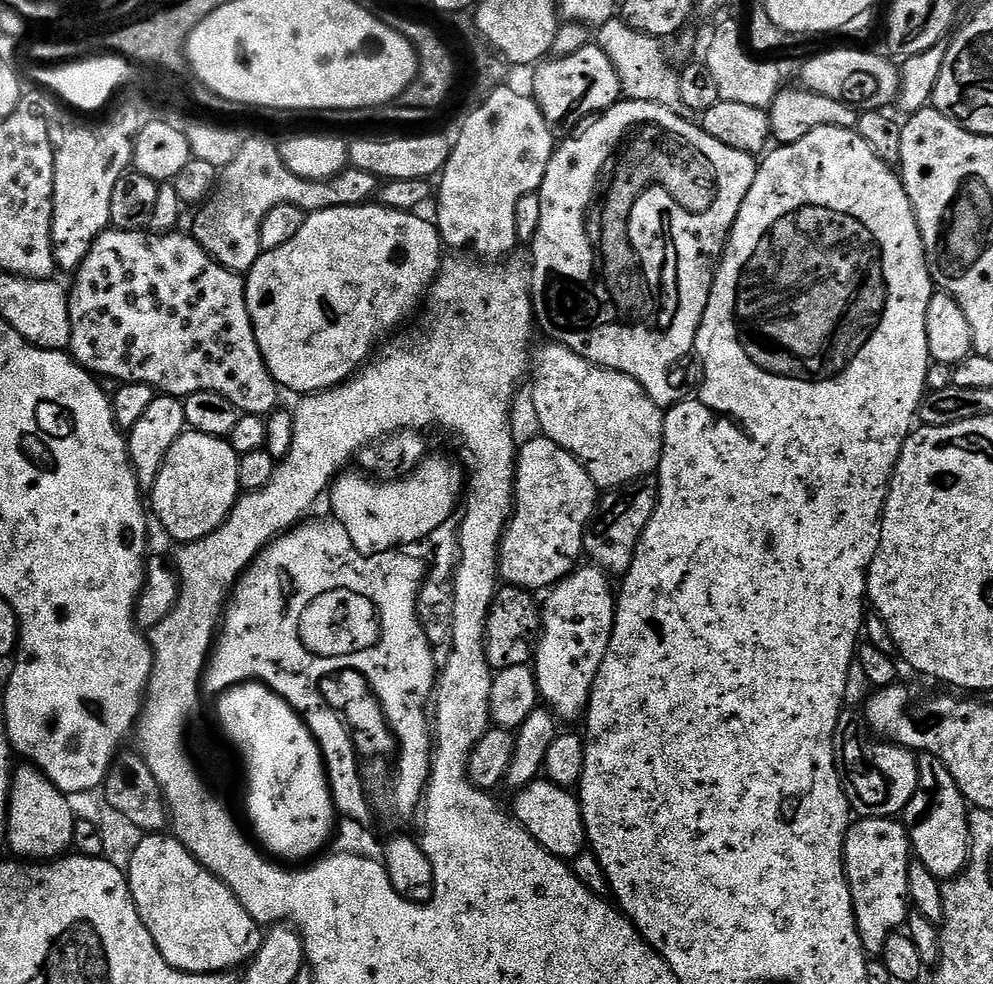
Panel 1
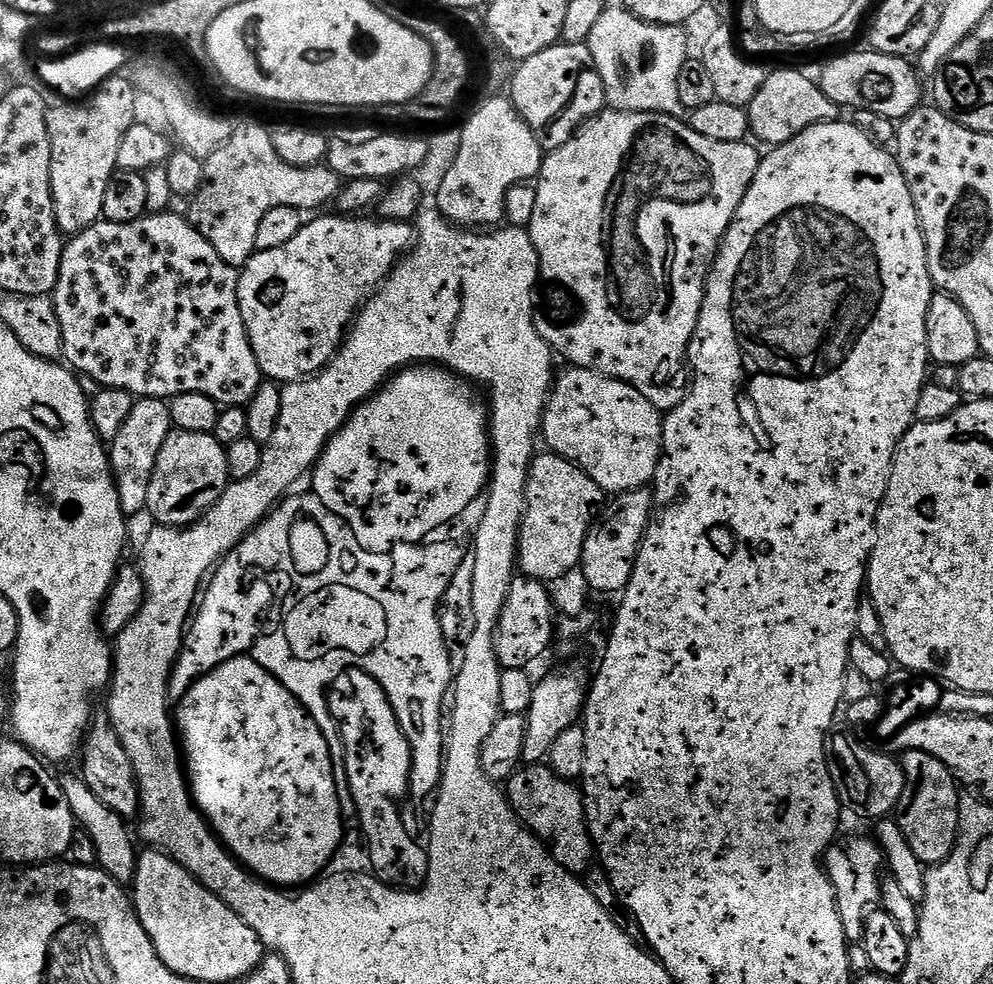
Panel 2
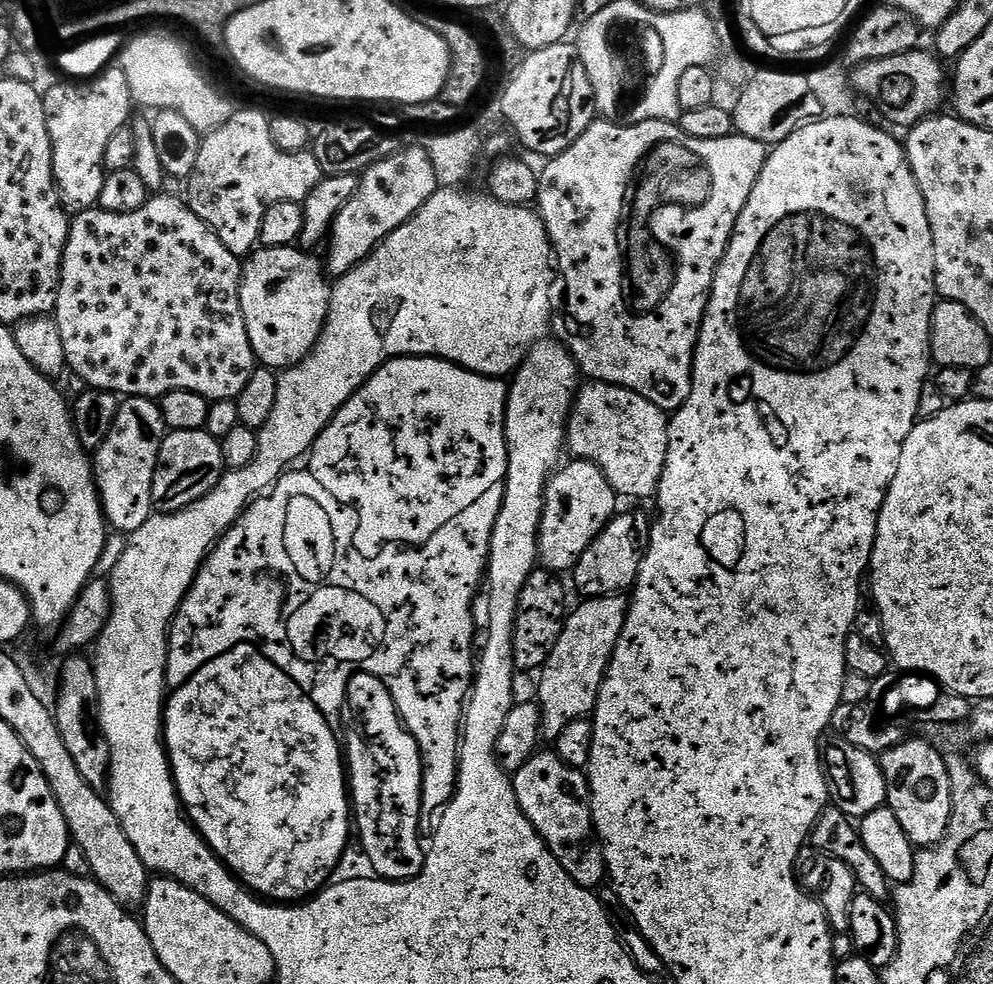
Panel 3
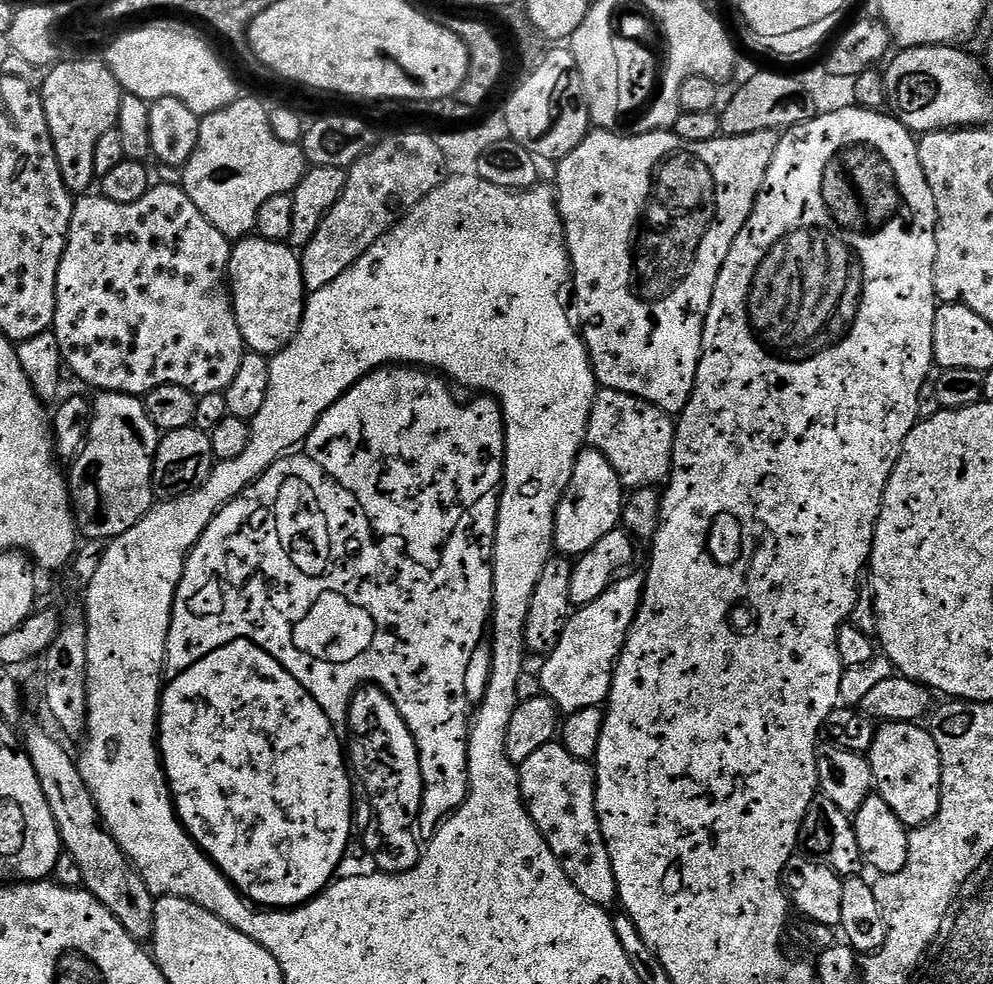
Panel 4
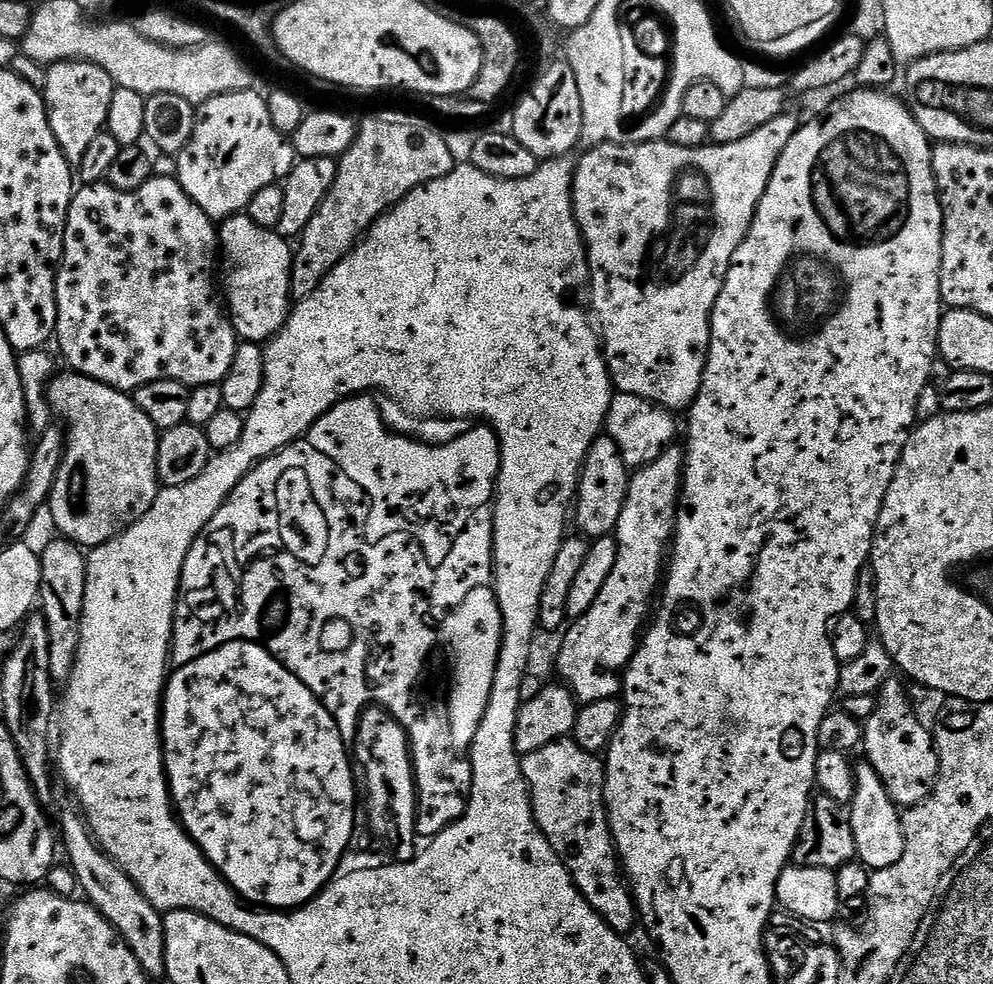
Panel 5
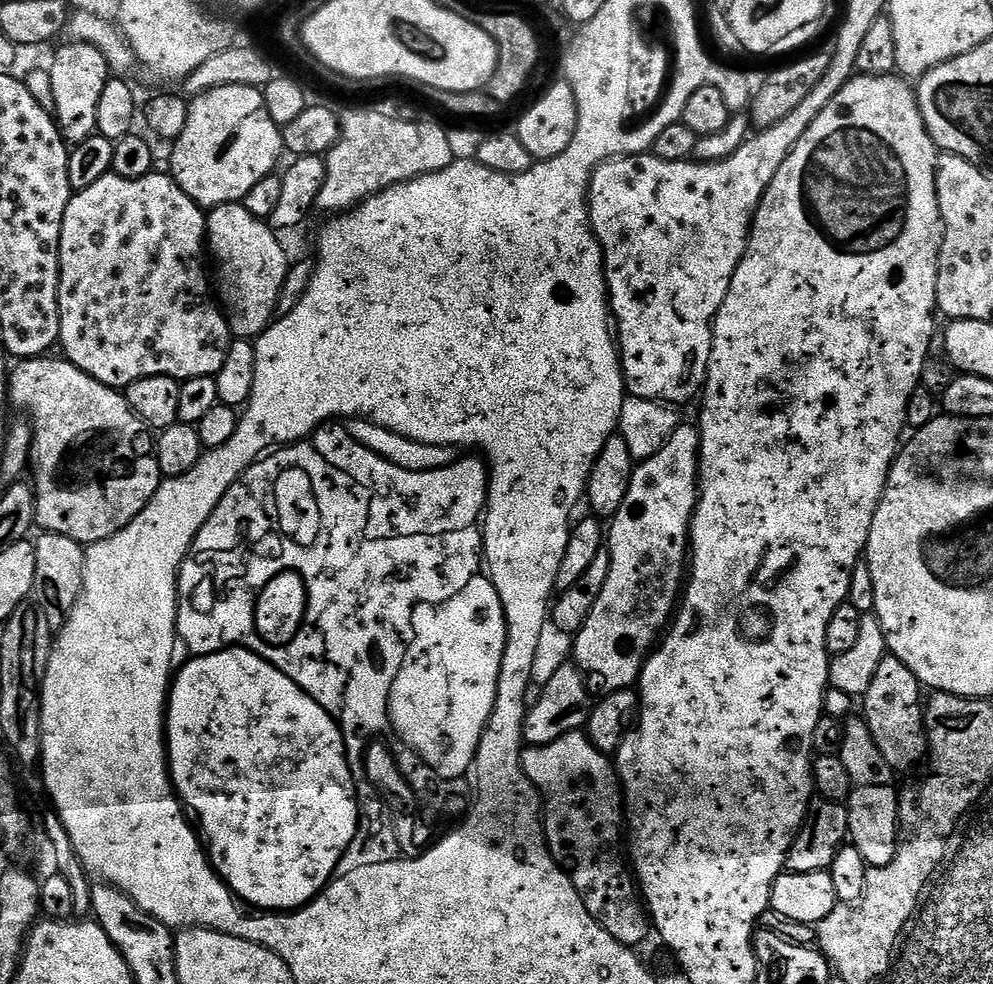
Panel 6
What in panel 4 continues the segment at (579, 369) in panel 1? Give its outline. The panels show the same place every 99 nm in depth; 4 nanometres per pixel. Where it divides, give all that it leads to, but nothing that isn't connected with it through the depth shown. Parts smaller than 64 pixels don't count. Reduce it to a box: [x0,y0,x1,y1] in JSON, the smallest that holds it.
[587,387,676,489]

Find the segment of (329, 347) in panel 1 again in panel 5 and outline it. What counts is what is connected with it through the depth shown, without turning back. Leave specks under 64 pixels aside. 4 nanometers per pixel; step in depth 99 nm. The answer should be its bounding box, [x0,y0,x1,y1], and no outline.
[218,214,294,345]

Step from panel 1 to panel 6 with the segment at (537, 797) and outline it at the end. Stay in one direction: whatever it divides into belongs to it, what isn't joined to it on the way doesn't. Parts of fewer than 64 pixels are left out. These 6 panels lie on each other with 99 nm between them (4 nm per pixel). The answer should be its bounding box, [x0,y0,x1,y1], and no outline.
[521,730,650,944]

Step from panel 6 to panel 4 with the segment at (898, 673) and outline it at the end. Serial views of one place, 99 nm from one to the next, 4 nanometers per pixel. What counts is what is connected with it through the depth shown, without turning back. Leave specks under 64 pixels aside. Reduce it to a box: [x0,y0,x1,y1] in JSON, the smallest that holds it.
[866,722,942,830]

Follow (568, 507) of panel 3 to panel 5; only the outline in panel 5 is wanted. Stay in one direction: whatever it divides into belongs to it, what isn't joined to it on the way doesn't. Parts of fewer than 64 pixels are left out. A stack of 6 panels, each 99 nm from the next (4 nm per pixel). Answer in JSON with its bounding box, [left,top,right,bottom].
[574,434,630,538]

